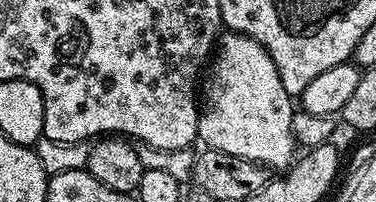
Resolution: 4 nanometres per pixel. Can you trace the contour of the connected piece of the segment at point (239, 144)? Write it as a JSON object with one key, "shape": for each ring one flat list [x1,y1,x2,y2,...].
{"shape":[[223,35,209,65,209,72,210,77,207,80,205,77,204,87,200,92,198,140,205,147,224,150,224,154,232,154,236,158,254,160,271,170,290,168,296,159,296,145,292,134,292,114,296,110,296,104,288,90,284,90,284,82,280,82,276,62,272,62,268,50,264,50,264,46,260,46,260,42,256,42,251,36]]}

